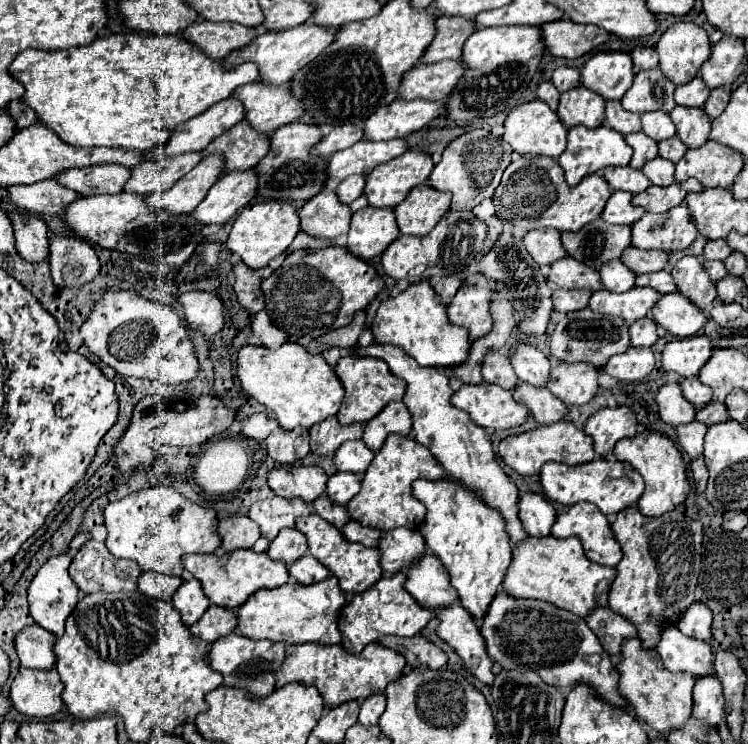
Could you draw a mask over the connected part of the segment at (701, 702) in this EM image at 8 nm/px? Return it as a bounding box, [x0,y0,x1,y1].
[692,674,724,728]

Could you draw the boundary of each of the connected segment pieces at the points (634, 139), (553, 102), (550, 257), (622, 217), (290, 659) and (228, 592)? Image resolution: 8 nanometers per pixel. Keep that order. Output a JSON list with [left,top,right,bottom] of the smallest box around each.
[[624,132,658,168],[536,82,560,110],[522,230,566,264],[600,190,644,226],[276,642,406,708],[182,548,288,608]]

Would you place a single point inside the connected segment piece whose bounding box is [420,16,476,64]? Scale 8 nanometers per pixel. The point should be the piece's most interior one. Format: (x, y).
(451, 33)

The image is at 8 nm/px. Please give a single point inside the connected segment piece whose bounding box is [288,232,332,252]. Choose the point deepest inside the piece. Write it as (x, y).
(303, 240)

